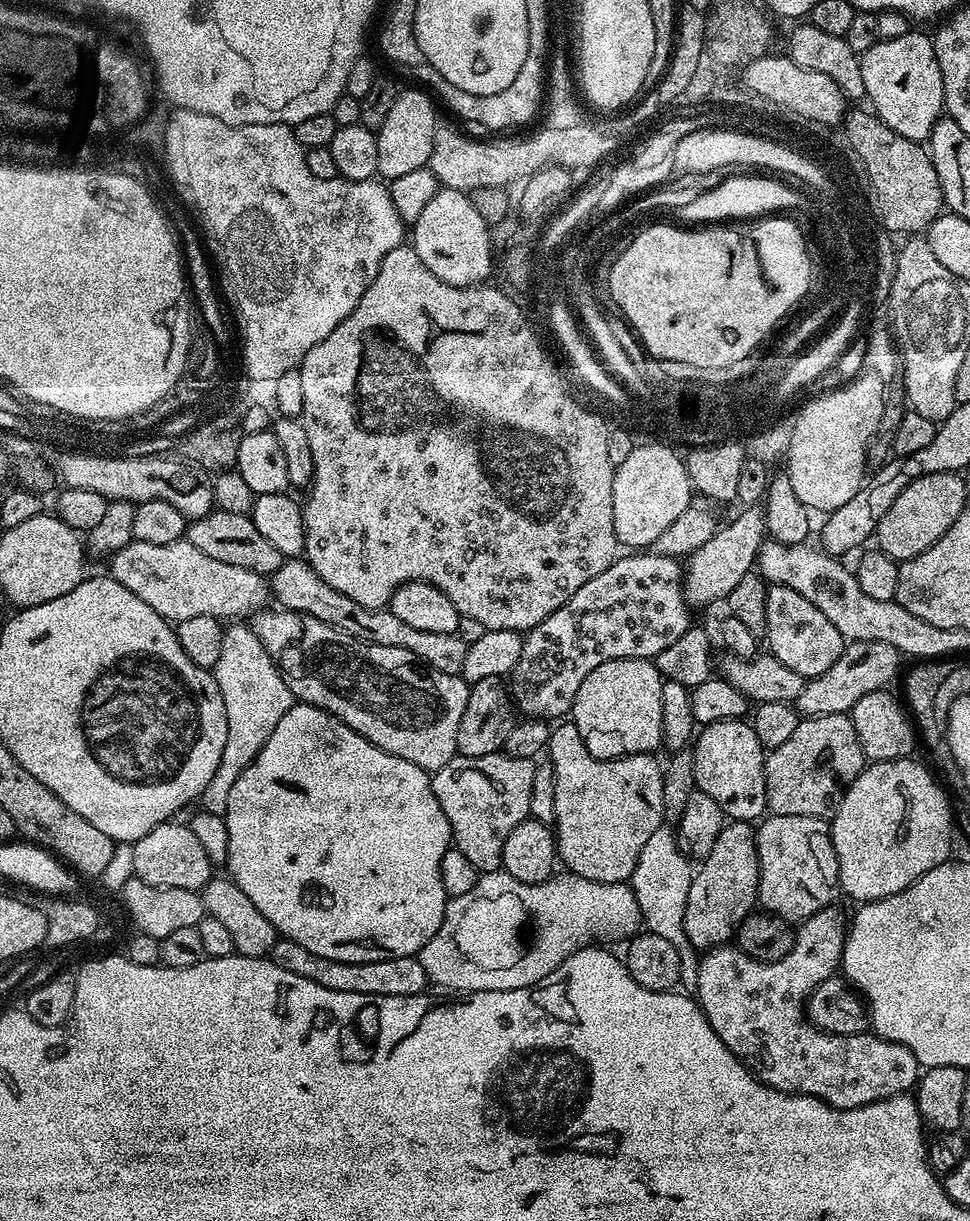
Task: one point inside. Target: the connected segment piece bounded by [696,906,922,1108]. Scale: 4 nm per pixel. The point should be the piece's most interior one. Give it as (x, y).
(757, 1007)

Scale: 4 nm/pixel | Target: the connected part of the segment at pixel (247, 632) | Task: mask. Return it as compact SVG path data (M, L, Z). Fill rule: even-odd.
M247 623L233 624L236 624L233 628L225 627L222 654L214 669L216 685L226 710L226 746L222 746L218 770L214 770L214 778L210 778L202 797L203 811L219 816L224 815L226 802L230 802L230 789L234 782L238 782L238 774L254 762L262 746L266 746L266 738L274 734L274 726L282 722L282 714L286 714L294 703L292 691L284 681L284 673L276 667L258 634L254 634Z

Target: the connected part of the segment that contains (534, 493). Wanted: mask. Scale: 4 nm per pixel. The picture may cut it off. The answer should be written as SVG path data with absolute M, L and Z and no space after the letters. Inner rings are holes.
M401 246L390 250L390 254L386 254L386 258L382 258L374 282L370 282L366 294L362 294L356 309L335 330L326 334L326 338L322 338L322 342L318 342L318 346L310 349L306 358L300 364L298 370L302 374L303 394L306 401L302 423L306 430L306 438L310 442L310 454L314 454L314 474L310 481L312 493L309 494L308 501L305 499L302 504L304 510L303 559L320 575L324 582L334 586L334 590L346 594L346 598L354 598L354 602L358 602L358 606L387 609L392 596L403 584L410 580L425 580L438 590L442 590L442 594L446 594L446 598L450 598L450 602L454 602L454 606L460 611L461 616L475 618L477 622L482 622L485 630L489 632L510 630L511 632L524 634L527 633L528 629L538 626L538 622L550 618L550 614L554 614L554 610L563 606L571 596L578 594L578 590L582 586L586 586L586 582L590 582L590 578L598 578L598 574L602 574L602 570L609 568L618 559L618 551L616 552L618 541L614 534L614 500L600 500L600 498L594 500L594 498L584 498L584 494L578 494L578 492L592 492L592 490L578 484L580 482L580 462L578 460L568 460L570 458L568 452L572 452L568 448L568 446L572 446L570 438L568 438L570 434L564 432L564 428L568 424L562 424L562 420L560 420L562 416L554 416L554 408L546 408L546 398L534 398L534 392L530 392L530 380L522 380L522 364L518 364L518 344L542 343L541 337L532 329L531 322L524 316L527 316L525 309L514 306L509 298L498 295L494 286L477 286L475 288L450 286L439 280L424 265L422 258L418 258L415 248ZM508 344L514 344L514 352L508 350Z

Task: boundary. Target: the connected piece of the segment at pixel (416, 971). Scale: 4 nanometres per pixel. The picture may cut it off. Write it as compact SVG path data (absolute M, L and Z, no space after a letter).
M277 938L272 947L270 958L278 966L282 966L282 970L290 970L290 974L298 974L302 978L310 978L310 982L318 982L318 986L326 986L326 990L346 990L347 992L353 992L354 994L374 994L375 996L419 996L425 991L424 987L429 987L430 981L428 975L422 966L419 959L416 956L403 956L402 958L390 958L389 960L379 960L378 962L338 962L334 958L322 958L318 954L310 954L310 950L306 950L306 946L298 946L298 942L293 940L285 940L283 938Z

